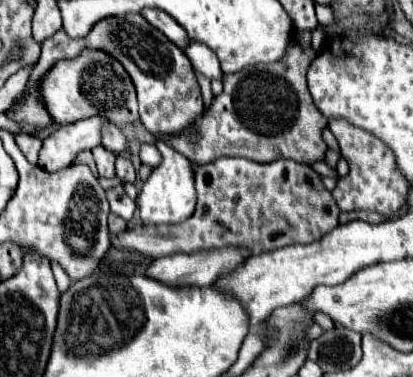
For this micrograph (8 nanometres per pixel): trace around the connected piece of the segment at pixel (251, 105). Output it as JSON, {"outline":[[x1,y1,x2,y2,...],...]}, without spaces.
{"outline":[[295,41,281,61,251,65,227,75,223,93,213,99,211,107,197,123,197,139,195,135,191,135,191,139,189,135,163,139,197,165,219,157,247,157,261,163,285,157,305,165,323,161,327,145,321,139,321,131,327,119,317,111,305,81,307,69,315,57,317,53,313,49,301,49]]}

